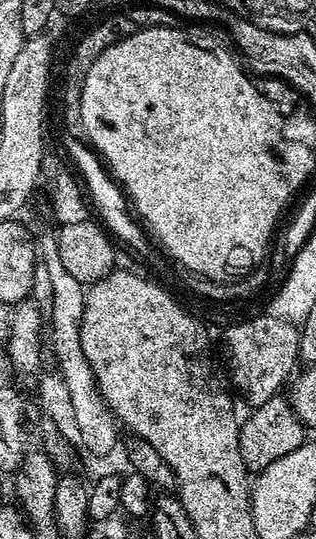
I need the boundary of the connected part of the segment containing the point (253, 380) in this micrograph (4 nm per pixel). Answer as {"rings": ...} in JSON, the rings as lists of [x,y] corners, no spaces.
{"rings":[[[269,314],[227,328],[224,334],[226,364],[235,388],[246,400],[248,407],[256,409],[266,400],[279,395],[279,389],[285,387],[295,362],[298,362],[299,348],[299,329],[291,321]]]}

